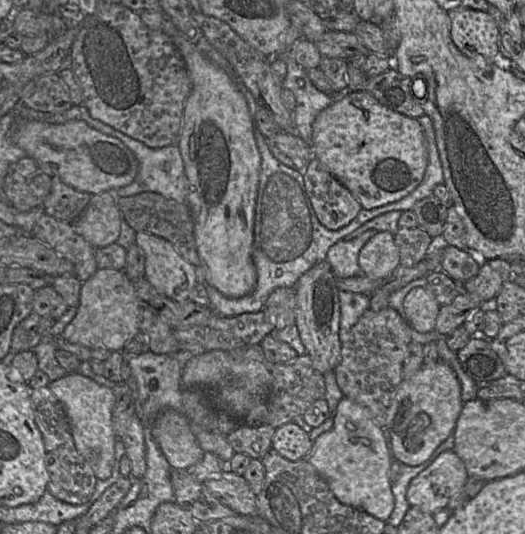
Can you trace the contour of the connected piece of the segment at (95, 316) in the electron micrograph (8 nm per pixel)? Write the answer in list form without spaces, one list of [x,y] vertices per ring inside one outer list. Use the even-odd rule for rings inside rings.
[[[98,269],[82,282],[76,315],[65,327],[61,339],[89,349],[102,348],[120,352],[140,332],[141,309],[134,286],[123,270]]]

